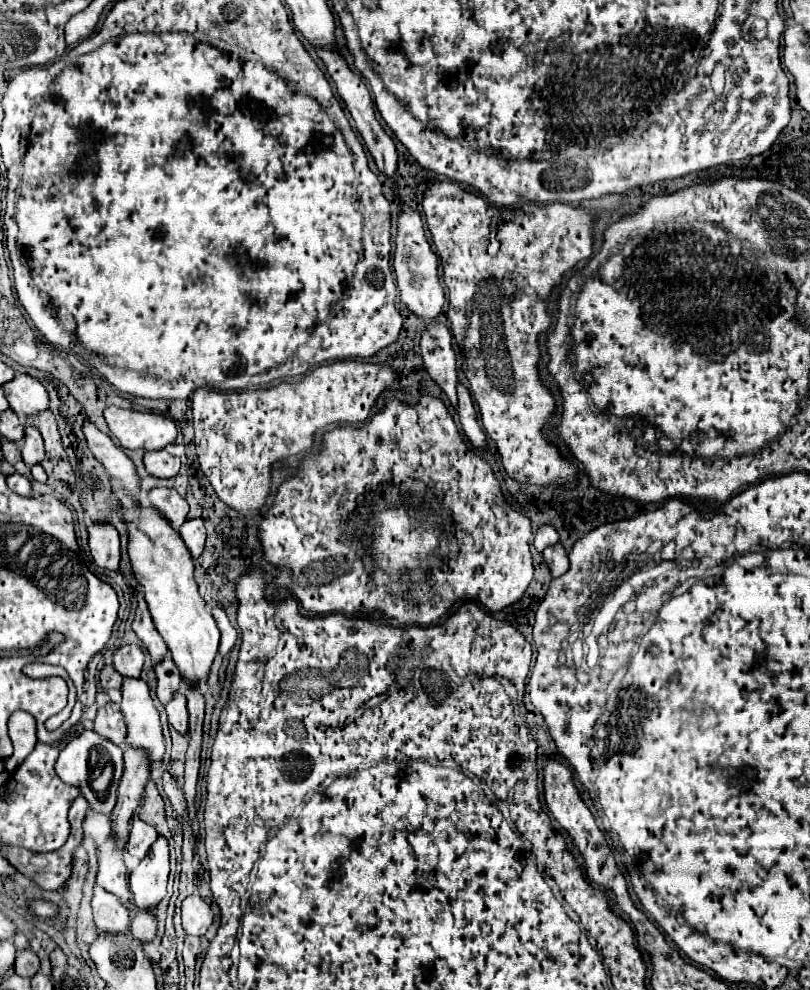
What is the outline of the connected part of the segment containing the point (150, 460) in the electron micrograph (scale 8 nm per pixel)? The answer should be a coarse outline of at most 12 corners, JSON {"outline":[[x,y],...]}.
{"outline":[[165,449],[145,453],[145,469],[169,479],[179,473],[179,459]]}

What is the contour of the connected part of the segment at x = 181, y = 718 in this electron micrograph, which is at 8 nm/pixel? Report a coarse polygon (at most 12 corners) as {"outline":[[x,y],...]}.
{"outline":[[175,693],[165,705],[171,727],[185,735],[187,701]]}

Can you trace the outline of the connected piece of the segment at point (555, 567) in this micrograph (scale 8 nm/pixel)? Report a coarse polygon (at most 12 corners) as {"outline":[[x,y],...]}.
{"outline":[[561,543],[543,551],[543,559],[553,577],[569,569],[567,551]]}

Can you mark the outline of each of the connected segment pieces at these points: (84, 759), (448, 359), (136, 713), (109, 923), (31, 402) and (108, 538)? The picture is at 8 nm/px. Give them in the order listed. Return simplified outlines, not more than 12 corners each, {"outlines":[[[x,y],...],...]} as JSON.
{"outlines":[[[95,731],[59,753],[55,773],[111,815],[123,753]],[[441,323],[421,337],[431,379],[457,407],[453,337]],[[125,679],[121,711],[127,745],[149,765],[161,761],[165,741],[159,713],[143,679]],[[93,887],[93,917],[101,933],[126,934],[127,908]],[[25,373],[3,385],[11,411],[31,417],[49,409],[45,387]],[[107,523],[89,525],[97,567],[119,569],[119,535]]]}

